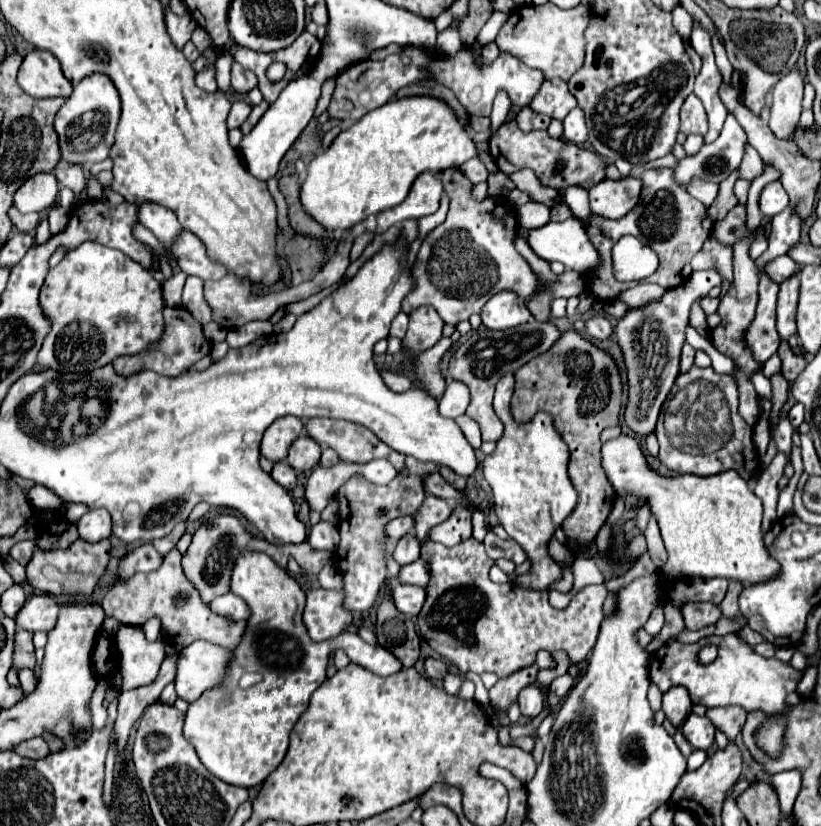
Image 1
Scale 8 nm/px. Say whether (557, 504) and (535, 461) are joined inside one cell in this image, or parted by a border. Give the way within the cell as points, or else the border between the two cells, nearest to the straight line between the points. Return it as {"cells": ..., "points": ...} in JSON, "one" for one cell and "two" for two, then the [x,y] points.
{"cells":"one","points":[[541,491]]}

